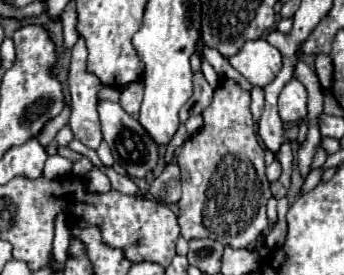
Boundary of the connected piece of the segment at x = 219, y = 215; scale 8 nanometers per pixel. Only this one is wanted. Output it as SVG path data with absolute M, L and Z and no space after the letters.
M225 79L215 91L213 103L203 111L201 131L177 155L183 187L177 219L181 237L187 241L209 237L221 245L241 249L253 245L257 235L269 227L265 205L271 199L271 191L249 105L249 91Z

